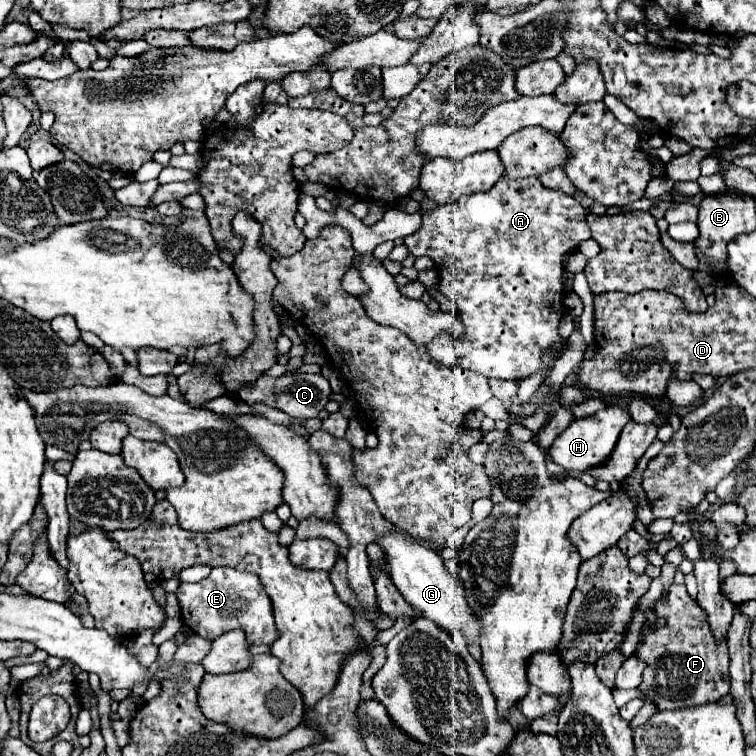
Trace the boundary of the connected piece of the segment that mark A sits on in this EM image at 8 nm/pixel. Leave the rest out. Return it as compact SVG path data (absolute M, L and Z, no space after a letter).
M505 175L485 193L473 193L423 213L421 229L405 237L405 245L415 257L427 255L435 261L439 291L456 304L465 327L463 339L455 339L449 333L439 333L431 339L427 343L429 359L449 369L461 365L463 369L497 379L529 377L539 369L545 369L545 355L551 355L555 363L563 355L565 345L565 339L559 335L561 315L567 311L563 305L563 263L565 255L573 253L579 241L591 237L585 215L585 207L575 197L543 187L537 177L511 179Z

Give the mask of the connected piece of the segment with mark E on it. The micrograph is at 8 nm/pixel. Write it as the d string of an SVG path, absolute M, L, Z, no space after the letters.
M215 567L209 577L199 583L181 583L177 599L181 605L181 621L193 633L203 635L209 641L235 627L245 631L249 645L271 645L277 639L271 599L263 591L261 579L253 573L241 573L231 567Z

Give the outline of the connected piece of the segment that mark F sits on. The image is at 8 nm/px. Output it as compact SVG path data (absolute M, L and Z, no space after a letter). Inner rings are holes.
M673 583L657 603L655 623L645 631L635 657L645 663L643 681L637 691L641 699L653 703L657 711L715 703L731 689L727 643L725 639L715 639L705 609L687 593L683 583ZM661 619L665 623L657 627Z

